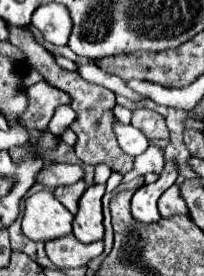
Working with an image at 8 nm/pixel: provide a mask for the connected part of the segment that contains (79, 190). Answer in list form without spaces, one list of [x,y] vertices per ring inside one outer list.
[[[79,181],[79,183],[70,186],[56,188],[54,195],[56,199],[59,199],[59,201],[61,201],[61,203],[75,215],[75,213],[77,213],[77,203],[79,203],[81,195],[85,193],[85,189],[87,189],[85,181]]]

